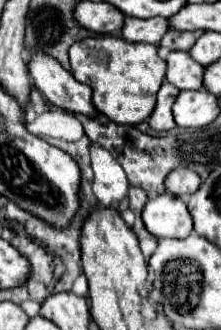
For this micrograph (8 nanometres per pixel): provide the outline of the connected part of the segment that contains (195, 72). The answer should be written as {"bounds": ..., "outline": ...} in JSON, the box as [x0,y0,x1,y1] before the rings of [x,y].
{"bounds":[167,51,205,89],"outline":[[[171,51],[167,57],[167,81],[177,89],[201,89],[205,67],[187,51]]]}

